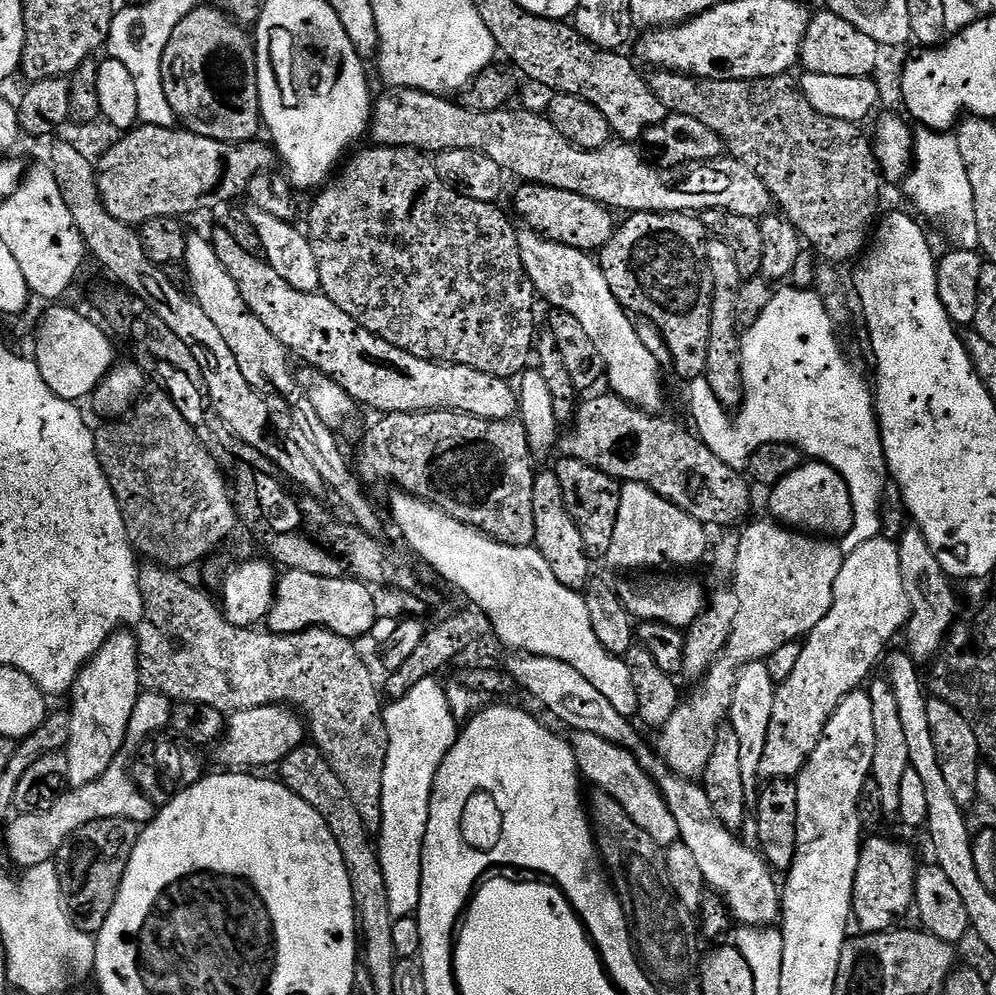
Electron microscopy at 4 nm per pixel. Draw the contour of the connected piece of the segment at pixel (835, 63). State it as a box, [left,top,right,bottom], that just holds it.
[799,10,881,78]

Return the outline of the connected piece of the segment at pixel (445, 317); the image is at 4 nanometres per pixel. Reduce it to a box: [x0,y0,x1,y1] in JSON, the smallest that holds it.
[306,146,538,381]

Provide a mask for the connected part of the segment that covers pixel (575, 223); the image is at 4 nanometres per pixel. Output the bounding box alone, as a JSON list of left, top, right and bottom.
[512,182,618,254]

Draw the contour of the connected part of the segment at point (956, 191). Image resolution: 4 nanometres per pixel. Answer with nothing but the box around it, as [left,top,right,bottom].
[902,131,979,249]

